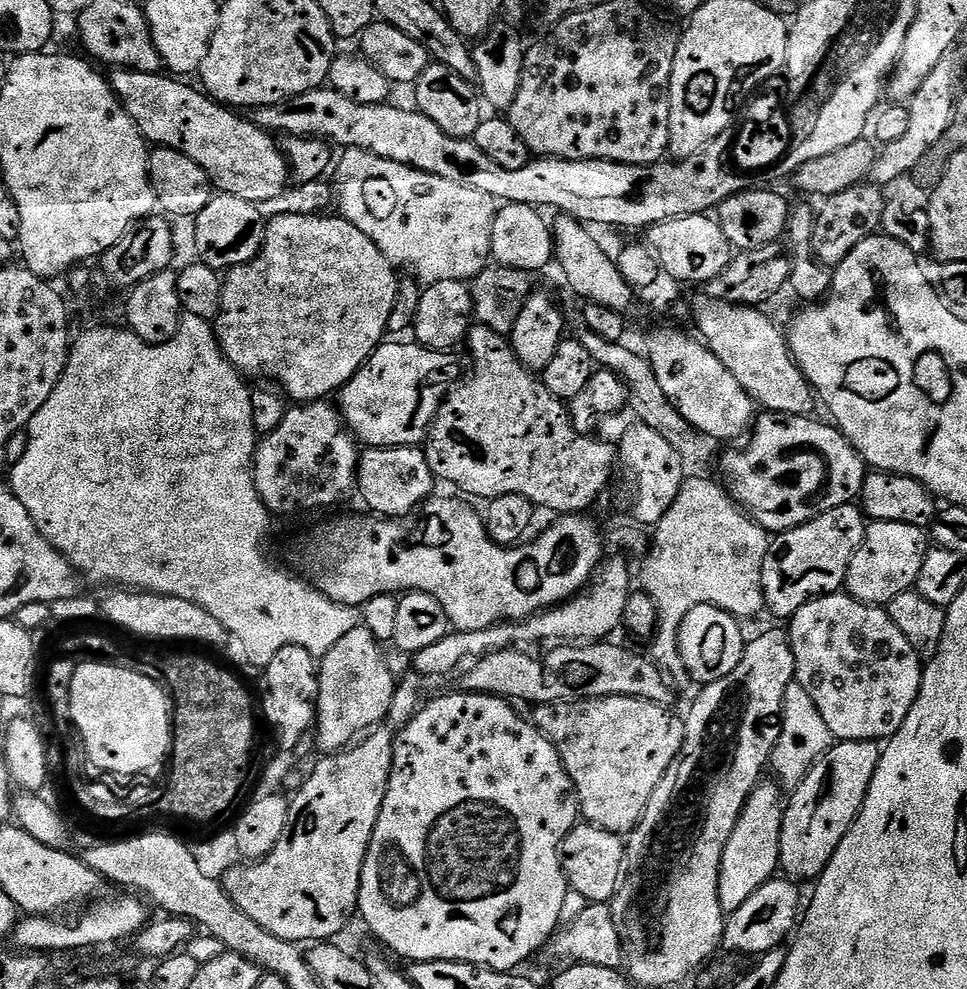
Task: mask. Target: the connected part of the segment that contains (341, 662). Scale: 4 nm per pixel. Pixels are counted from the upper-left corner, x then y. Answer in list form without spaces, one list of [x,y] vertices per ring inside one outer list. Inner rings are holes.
[[[361,626],[342,634],[341,640],[319,657],[314,737],[321,753],[342,752],[361,734],[387,721],[398,680],[392,677],[380,648],[374,634]]]

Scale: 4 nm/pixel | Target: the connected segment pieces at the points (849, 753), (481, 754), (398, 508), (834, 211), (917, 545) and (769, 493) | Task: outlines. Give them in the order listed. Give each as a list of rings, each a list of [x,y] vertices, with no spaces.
[[[870,740],[833,743],[825,756],[820,757],[815,766],[809,770],[803,782],[791,789],[789,796],[792,797],[787,797],[780,831],[780,868],[787,879],[793,882],[801,882],[800,880],[812,882],[826,870],[834,850],[838,850],[838,842],[846,838],[850,826],[862,810],[862,802],[866,798],[870,778],[874,778],[874,770],[880,761],[881,751],[881,745]]]
[[[455,690],[449,696],[436,696],[432,701],[421,703],[412,716],[412,721],[404,725],[396,733],[394,744],[394,758],[390,770],[390,780],[386,790],[386,798],[382,798],[382,810],[378,810],[378,822],[374,826],[374,834],[370,838],[370,846],[366,850],[366,858],[362,866],[362,878],[360,879],[360,903],[358,905],[359,915],[364,915],[364,924],[389,948],[397,952],[404,962],[414,960],[453,960],[454,962],[470,962],[483,968],[492,968],[495,972],[510,972],[519,969],[519,964],[524,964],[540,947],[547,945],[555,937],[562,924],[562,902],[566,902],[566,894],[570,891],[568,880],[564,876],[564,862],[560,855],[560,847],[564,845],[564,839],[570,834],[570,830],[576,827],[581,819],[580,803],[574,790],[574,782],[570,782],[570,774],[566,774],[566,766],[562,766],[562,758],[556,747],[545,738],[544,733],[536,727],[531,719],[523,720],[515,712],[513,705],[502,696],[488,696],[485,692],[466,692]]]
[[[419,447],[407,448],[369,448],[360,452],[360,461],[356,463],[356,488],[358,496],[369,504],[371,511],[381,518],[408,518],[433,495],[434,477],[426,462],[423,451]]]
[[[871,182],[856,184],[850,190],[842,190],[842,194],[834,194],[823,201],[824,204],[816,212],[816,226],[812,249],[821,264],[835,266],[841,264],[868,236],[877,235],[884,223],[885,189]]]
[[[876,521],[868,524],[862,546],[850,558],[848,573],[844,579],[847,595],[853,596],[863,604],[886,606],[898,594],[915,589],[918,570],[930,547],[925,529],[902,522]]]
[[[761,411],[755,417],[754,423],[750,429],[750,435],[747,437],[745,448],[740,448],[737,452],[728,452],[719,457],[718,465],[724,471],[723,483],[726,485],[727,491],[730,493],[733,500],[752,517],[755,524],[761,524],[769,534],[779,534],[802,526],[806,522],[810,522],[814,518],[818,518],[818,514],[826,514],[826,510],[834,510],[843,504],[853,503],[859,497],[860,491],[863,488],[863,482],[866,475],[866,465],[862,457],[852,449],[851,442],[846,439],[840,432],[839,428],[831,423],[819,424],[816,418],[812,416],[795,416],[794,414],[782,414],[781,412],[766,412]]]

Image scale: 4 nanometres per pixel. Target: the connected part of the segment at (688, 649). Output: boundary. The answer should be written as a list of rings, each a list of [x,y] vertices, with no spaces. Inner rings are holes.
[[[694,606],[694,610],[690,610],[690,614],[686,614],[678,634],[678,646],[689,677],[693,681],[696,679],[697,685],[713,684],[718,682],[718,678],[726,678],[726,674],[730,674],[734,670],[734,666],[738,666],[738,662],[742,662],[746,635],[744,636],[743,630],[740,629],[740,624],[741,621],[737,617],[714,606]]]

